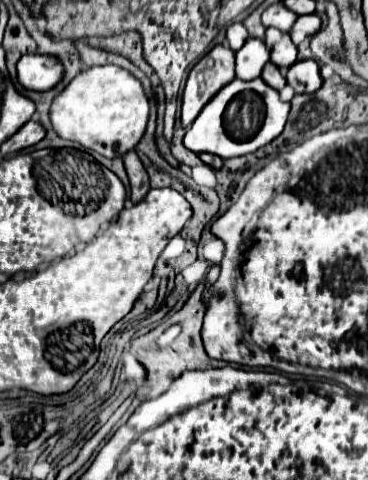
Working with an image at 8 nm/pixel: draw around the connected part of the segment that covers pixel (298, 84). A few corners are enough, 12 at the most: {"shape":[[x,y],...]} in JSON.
{"shape":[[315,60],[295,62],[287,84],[297,94],[313,94],[323,86]]}

